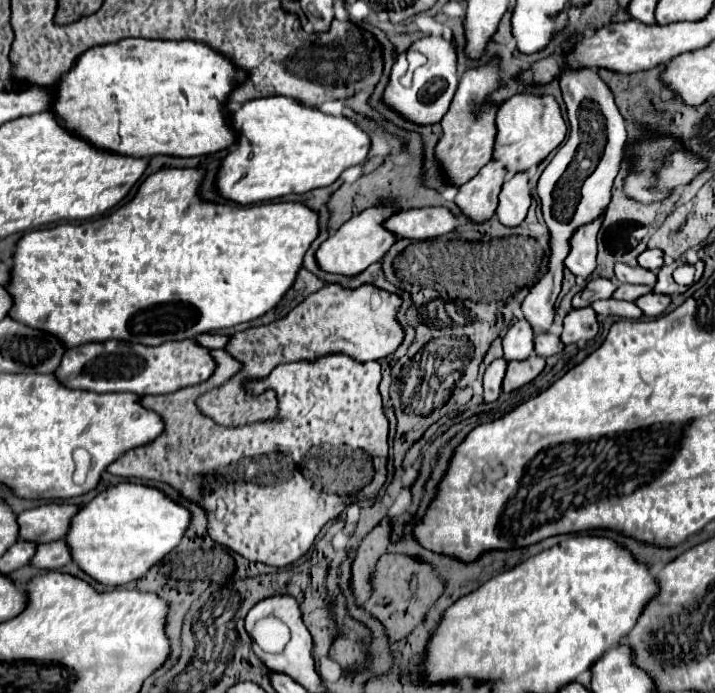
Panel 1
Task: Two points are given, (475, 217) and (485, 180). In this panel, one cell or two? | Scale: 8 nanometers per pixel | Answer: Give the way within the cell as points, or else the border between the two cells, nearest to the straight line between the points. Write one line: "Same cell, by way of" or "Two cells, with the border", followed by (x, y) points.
Same cell, by way of (478, 204)

